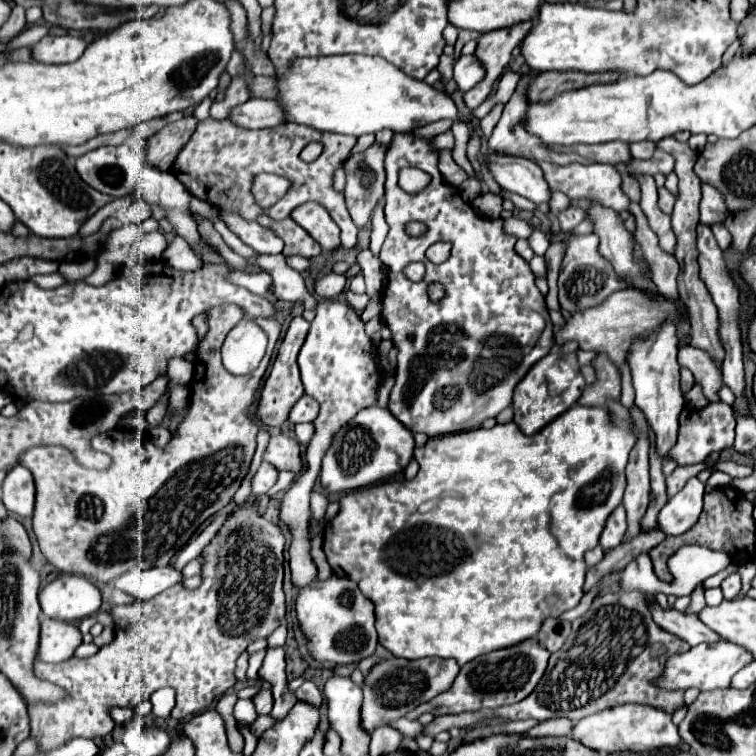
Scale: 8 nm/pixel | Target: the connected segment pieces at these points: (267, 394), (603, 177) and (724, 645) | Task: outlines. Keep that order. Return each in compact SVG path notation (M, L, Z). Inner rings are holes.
M294 317L290 321L290 327L288 327L288 333L280 345L280 351L276 355L276 361L272 365L272 371L266 379L266 385L262 389L262 397L260 397L260 405L258 405L258 417L264 425L268 427L278 427L282 425L286 419L288 419L288 413L290 409L294 407L294 403L304 395L304 389L302 389L302 381L300 381L300 371L298 371L298 363L296 363L296 357L298 357L298 351L308 335L308 329L310 329L310 323L304 319L304 317Z
M540 163L544 177L550 185L552 191L562 191L566 193L570 199L590 199L590 201L598 201L604 207L612 207L614 211L626 211L630 199L622 193L620 189L620 173L614 165L602 165L602 163L592 163L592 165L580 165L580 163L572 163L572 165L552 165L552 163Z
M716 641L716 643L700 643L692 647L686 653L672 655L658 679L654 679L654 685L666 691L686 691L690 687L696 687L700 691L712 691L712 689L722 689L728 687L730 679L734 673L738 673L744 665L752 661L752 655L740 645L734 645L730 641Z

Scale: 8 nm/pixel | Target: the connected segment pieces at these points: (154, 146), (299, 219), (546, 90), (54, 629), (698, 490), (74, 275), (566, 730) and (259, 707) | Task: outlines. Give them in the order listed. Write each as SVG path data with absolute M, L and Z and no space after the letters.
M186 115L176 123L168 123L162 131L152 135L148 139L150 165L158 167L160 171L170 171L172 161L180 153L180 147L184 147L188 143L196 125L198 125L198 119L194 115Z
M314 201L302 203L290 213L290 217L302 229L306 229L322 245L324 251L332 251L340 247L340 229L336 227L332 217L320 203L314 203Z
M546 71L530 85L528 99L530 101L548 101L556 97L562 91L570 89L582 89L594 83L612 83L618 81L622 75L616 75L616 71L604 71L600 75L584 73L584 71Z
M44 617L40 631L38 661L46 661L46 663L66 661L74 655L80 643L82 643L82 633L76 625Z
M692 477L680 493L676 493L668 503L662 507L658 515L658 525L666 535L682 535L686 533L702 511L702 497L704 497L704 483L698 477Z
M86 259L86 261L74 261L74 263L60 263L58 273L70 283L70 281L86 279L94 269L96 269L96 261Z
M558 717L558 719L548 719L548 721L542 721L538 723L536 727L524 731L522 735L524 737L562 737L562 735L570 735L570 729L572 729L572 723L570 719L564 719L564 717Z
M260 693L260 695L256 695L254 699L252 699L252 703L256 705L256 713L258 715L268 715L270 711L272 711L272 695L268 695L268 693Z

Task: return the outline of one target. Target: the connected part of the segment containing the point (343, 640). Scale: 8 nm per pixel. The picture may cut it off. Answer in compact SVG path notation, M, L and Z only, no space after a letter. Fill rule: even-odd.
M330 577L326 581L316 581L304 587L296 599L296 613L300 621L300 631L306 635L312 657L328 663L354 663L366 659L374 653L378 645L378 635L374 629L374 605L368 597L362 595L358 585L346 577Z

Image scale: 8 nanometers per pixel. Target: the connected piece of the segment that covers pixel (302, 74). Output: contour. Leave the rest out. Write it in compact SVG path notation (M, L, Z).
M332 55L332 57L300 57L292 59L286 73L274 73L278 97L288 123L308 125L318 131L344 133L360 137L364 133L378 133L392 129L394 133L412 131L440 119L452 119L455 137L452 157L469 176L474 169L467 158L469 128L459 120L454 101L424 81L410 79L400 69L372 55Z

